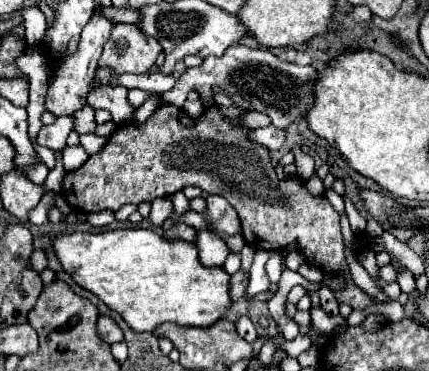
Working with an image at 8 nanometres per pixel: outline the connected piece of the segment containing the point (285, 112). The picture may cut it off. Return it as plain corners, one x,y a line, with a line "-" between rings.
233,45
229,47
223,57
207,57
203,59
201,65
197,67
189,67
176,83
173,89
163,94
163,100
165,103
172,104
176,107
182,108
184,99
187,98
191,89
203,89
203,87
219,87
223,89
225,95
229,95
231,99
241,99
245,101
251,109
259,111
259,113
265,113
271,123
279,129
287,129
287,125
291,125
293,121
297,121
299,117
305,115
305,111
313,105
313,83
311,79
315,79
319,73
315,67
299,67
295,63
287,63
287,61
281,61
279,57
275,57
269,49
251,49
251,47
245,47
245,45

